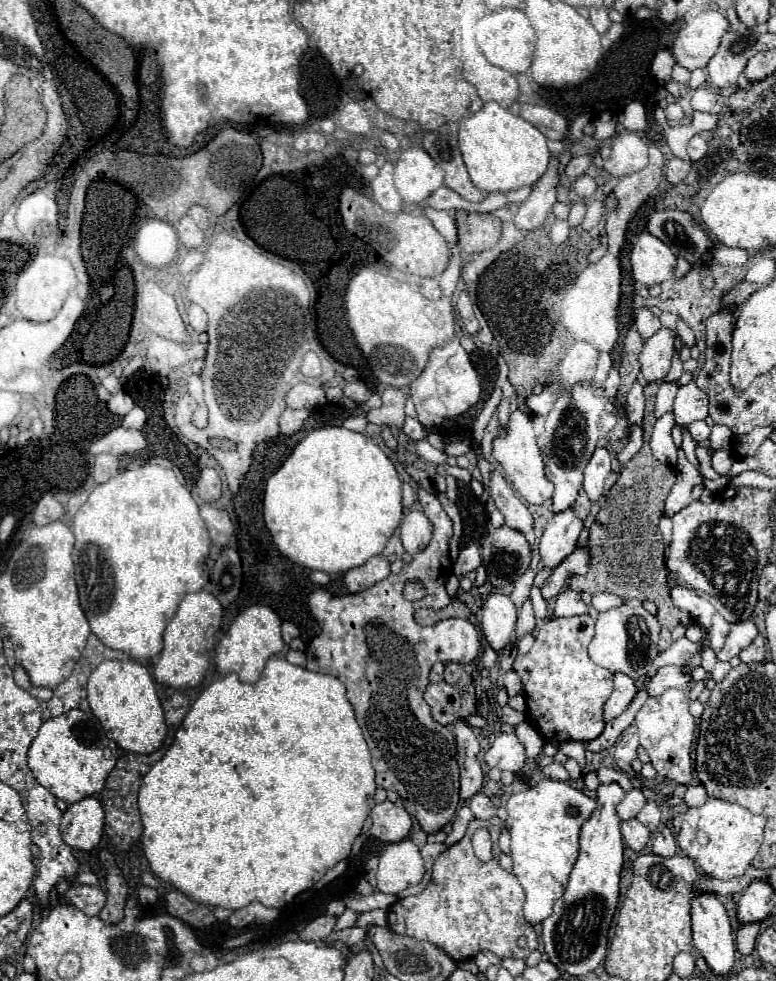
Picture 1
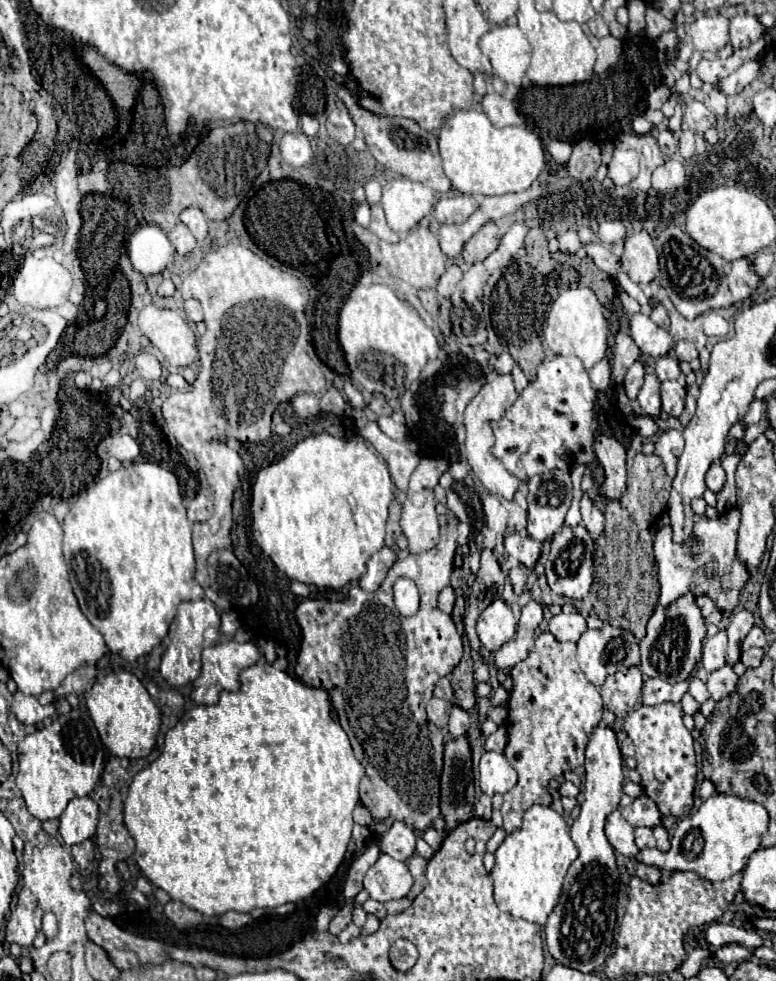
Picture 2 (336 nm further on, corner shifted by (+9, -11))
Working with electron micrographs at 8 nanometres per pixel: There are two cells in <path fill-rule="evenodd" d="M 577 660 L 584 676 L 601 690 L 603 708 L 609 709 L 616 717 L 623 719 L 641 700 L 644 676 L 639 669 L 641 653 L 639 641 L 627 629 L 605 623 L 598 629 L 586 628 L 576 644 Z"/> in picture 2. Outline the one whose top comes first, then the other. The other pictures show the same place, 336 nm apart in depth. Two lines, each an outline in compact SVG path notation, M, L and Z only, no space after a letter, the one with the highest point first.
M608 623L598 629L586 628L577 641L576 650L580 669L598 690L601 690L608 675L628 670L628 667L639 666L641 662L639 641L635 639L634 634L627 629L614 627Z
M639 666L608 675L601 688L603 708L609 709L617 718L625 718L640 703L643 680Z

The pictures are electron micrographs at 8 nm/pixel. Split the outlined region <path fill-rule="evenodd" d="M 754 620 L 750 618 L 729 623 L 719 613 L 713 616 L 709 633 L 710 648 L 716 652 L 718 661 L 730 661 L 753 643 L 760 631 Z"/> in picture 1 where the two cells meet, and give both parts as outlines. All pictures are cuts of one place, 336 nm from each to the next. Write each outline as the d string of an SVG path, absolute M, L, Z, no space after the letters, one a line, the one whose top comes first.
M716 613L712 619L710 628L710 648L719 653L724 648L727 635L729 635L732 623L727 622L721 614Z
M750 618L732 623L724 648L716 653L718 661L730 661L753 643L753 639L756 639L760 631L760 628L757 629L755 626L754 620L755 618Z

